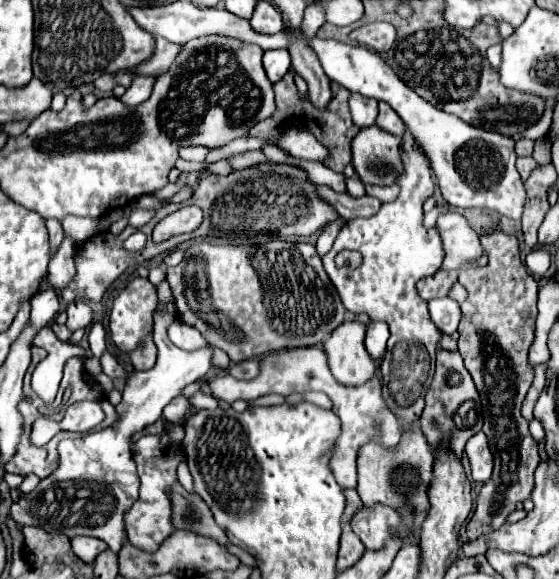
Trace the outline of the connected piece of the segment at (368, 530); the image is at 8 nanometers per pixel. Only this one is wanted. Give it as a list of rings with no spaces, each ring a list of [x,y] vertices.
[[[376,505],[376,509],[362,509],[352,517],[352,529],[362,539],[366,549],[380,551],[390,539],[392,531],[402,529],[402,517],[398,511],[386,505]]]

